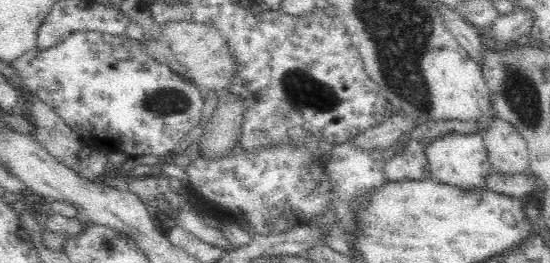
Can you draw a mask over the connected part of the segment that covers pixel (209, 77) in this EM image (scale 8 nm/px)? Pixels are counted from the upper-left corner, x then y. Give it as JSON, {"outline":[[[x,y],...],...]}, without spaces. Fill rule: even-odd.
{"outline":[[[174,21],[164,23],[161,27],[161,38],[164,44],[171,50],[179,64],[188,70],[187,76],[203,90],[212,90],[215,92],[226,91],[227,86],[231,83],[235,73],[235,64],[230,54],[230,49],[226,44],[225,38],[219,33],[219,30],[209,23],[197,23],[188,21]]]}

